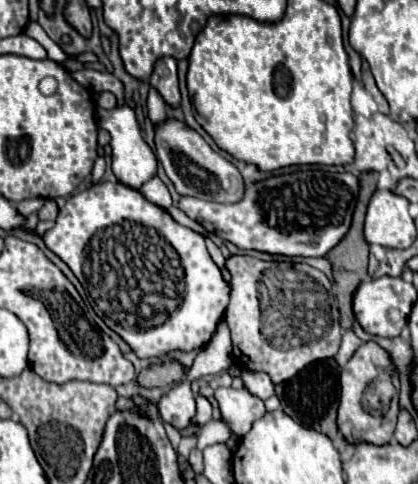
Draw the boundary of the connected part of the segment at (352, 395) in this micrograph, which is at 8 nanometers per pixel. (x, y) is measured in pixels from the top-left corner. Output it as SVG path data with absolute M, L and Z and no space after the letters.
M366 342L362 344L354 356L348 360L348 364L340 370L340 404L338 404L338 428L340 432L344 434L344 438L350 442L350 444L356 444L356 442L368 442L368 444L374 444L374 446L384 446L392 440L392 434L394 434L394 428L396 428L397 417L399 414L396 406L390 406L388 414L376 418L372 416L370 412L366 412L362 408L362 394L364 394L364 388L380 374L388 374L388 372L394 372L394 366L390 362L390 356L384 348L380 348L376 342Z

